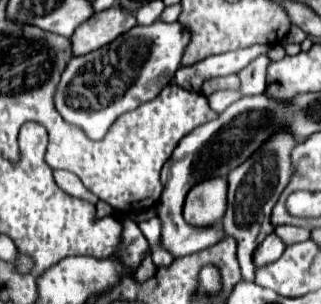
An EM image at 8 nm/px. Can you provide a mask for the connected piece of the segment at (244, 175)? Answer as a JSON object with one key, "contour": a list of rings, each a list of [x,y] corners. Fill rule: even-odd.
{"contour":[[[276,133],[268,143],[264,143],[248,161],[230,171],[228,179],[228,207],[222,219],[224,233],[232,235],[238,241],[238,263],[242,269],[244,281],[254,281],[254,263],[252,253],[260,245],[260,241],[270,235],[274,229],[270,227],[270,211],[276,205],[282,189],[286,187],[292,167],[290,153],[296,145],[296,137],[290,133]]]}

